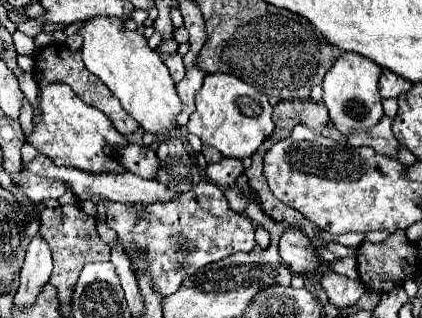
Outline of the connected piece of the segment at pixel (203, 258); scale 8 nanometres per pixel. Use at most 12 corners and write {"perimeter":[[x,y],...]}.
{"perimeter":[[222,189],[146,211],[106,201],[106,223],[148,249],[164,297],[200,267],[256,247]]}

